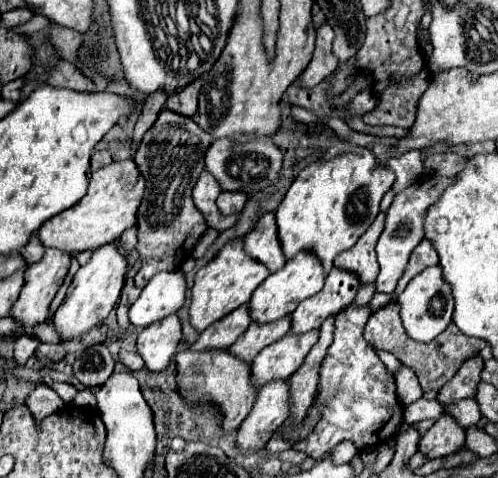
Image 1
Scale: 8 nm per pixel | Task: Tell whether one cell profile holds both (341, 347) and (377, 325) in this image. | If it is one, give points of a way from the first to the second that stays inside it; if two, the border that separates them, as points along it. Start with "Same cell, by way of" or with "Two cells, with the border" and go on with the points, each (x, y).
Two cells, with the border (373, 313), (370, 316), (370, 319), (367, 321), (366, 327), (364, 328), (363, 337), (364, 340), (368, 342), (368, 344), (371, 344), (375, 349)

